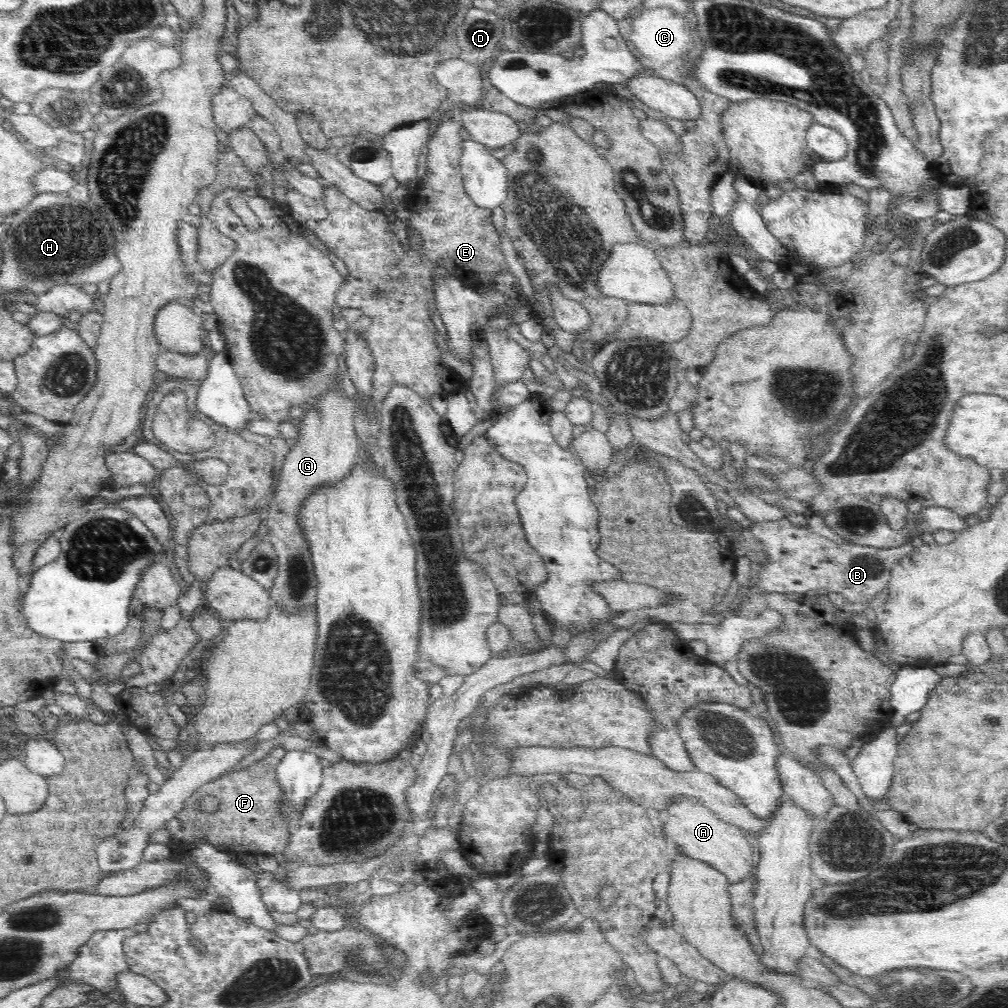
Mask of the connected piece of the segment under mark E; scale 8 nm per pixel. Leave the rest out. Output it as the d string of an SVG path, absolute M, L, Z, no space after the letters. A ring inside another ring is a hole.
M451 118L443 119L440 124L437 126L436 131L431 135L431 139L427 142L428 147L428 156L426 161L426 174L423 177L422 190L416 192L416 204L412 204L412 210L410 211L410 218L407 221L407 227L416 230L421 236L423 241L422 248L415 252L412 249L409 252L405 252L399 239L397 239L396 234L393 231L390 231L389 224L387 223L387 216L382 210L366 210L365 208L360 207L353 200L350 200L348 197L344 196L344 193L340 192L335 186L325 187L323 197L321 201L323 202L324 208L328 210L328 216L324 220L318 221L318 226L315 228L314 233L316 236L322 240L324 245L328 249L332 250L340 260L344 260L344 264L347 267L347 277L344 277L344 288L340 288L338 296L335 298L336 304L340 308L359 308L362 310L363 314L370 317L371 323L367 329L365 329L364 337L368 343L369 349L371 350L371 355L373 356L375 367L374 374L372 376L372 387L374 390L372 392L372 401L376 404L379 404L386 398L388 391L394 385L404 385L410 389L414 389L414 392L418 393L420 397L424 397L424 401L430 398L436 392L439 392L442 397L447 398L448 396L457 393L459 390L462 390L466 386L466 383L463 382L462 378L452 369L447 369L447 366L442 364L442 357L440 357L440 351L436 343L434 343L434 333L436 332L436 327L430 319L430 310L435 309L435 300L434 300L434 291L433 291L433 270L436 267L444 267L446 271L450 271L456 279L462 281L463 283L468 284L468 286L484 286L490 285L490 282L494 280L498 271L503 271L508 269L508 263L506 263L506 258L501 250L501 241L500 235L496 232L494 225L492 225L491 210L486 208L480 208L475 205L475 202L466 194L464 190L463 180L461 177L461 168L459 165L459 160L462 156L462 124Z

